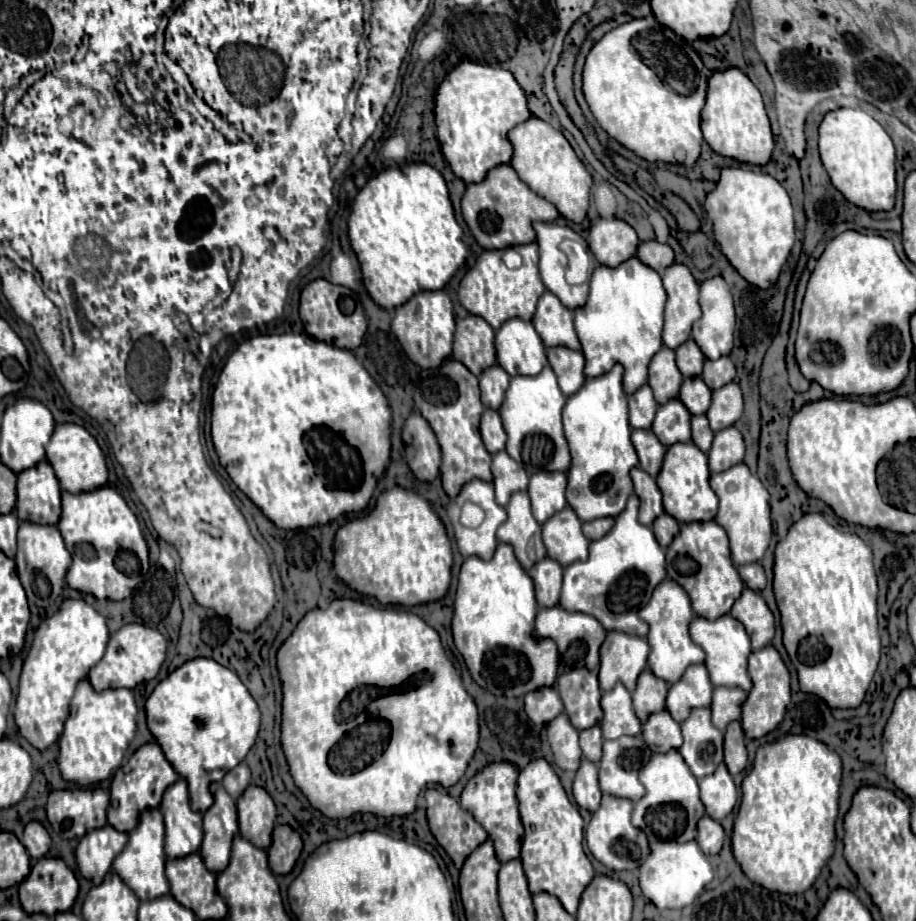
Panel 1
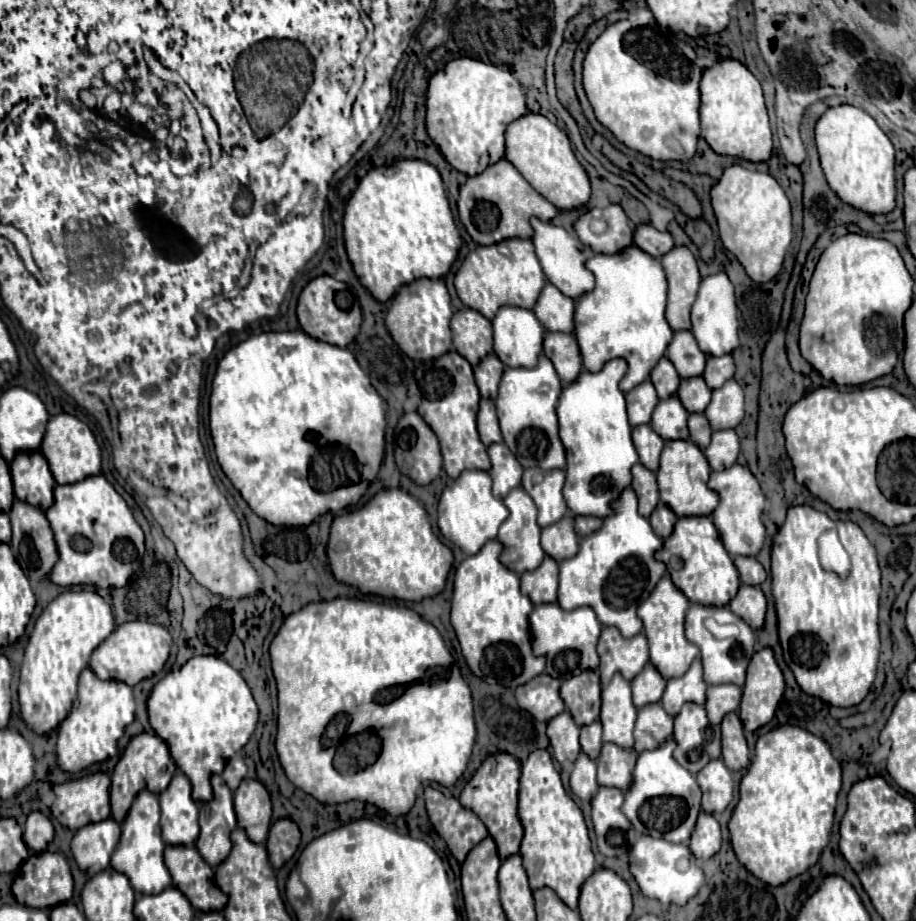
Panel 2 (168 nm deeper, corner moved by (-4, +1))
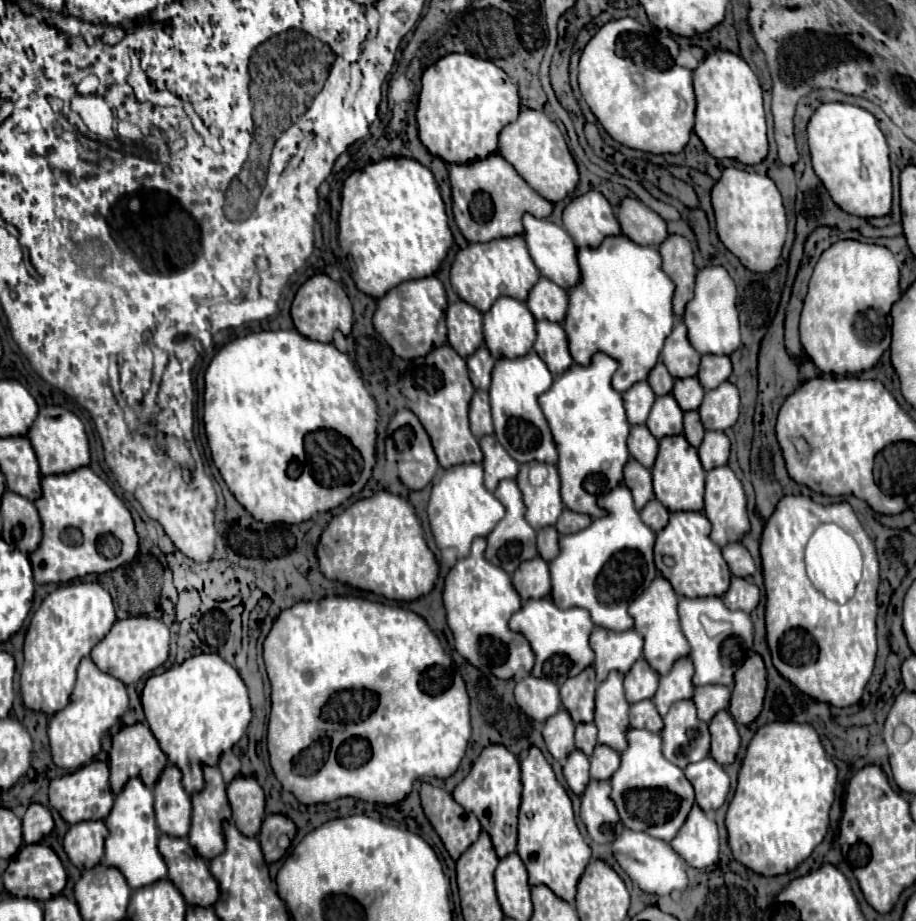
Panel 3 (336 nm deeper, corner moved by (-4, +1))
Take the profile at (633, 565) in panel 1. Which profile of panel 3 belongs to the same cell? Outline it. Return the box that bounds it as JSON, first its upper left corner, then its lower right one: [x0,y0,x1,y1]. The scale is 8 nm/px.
[549,483,657,631]

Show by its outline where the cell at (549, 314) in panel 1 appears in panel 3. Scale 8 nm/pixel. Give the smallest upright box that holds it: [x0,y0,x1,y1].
[527,277,567,323]

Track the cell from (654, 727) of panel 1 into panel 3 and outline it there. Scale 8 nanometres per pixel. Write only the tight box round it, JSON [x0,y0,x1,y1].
[629,701,663,733]

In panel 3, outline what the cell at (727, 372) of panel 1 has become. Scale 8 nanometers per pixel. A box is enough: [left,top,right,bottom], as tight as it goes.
[697,355,731,391]

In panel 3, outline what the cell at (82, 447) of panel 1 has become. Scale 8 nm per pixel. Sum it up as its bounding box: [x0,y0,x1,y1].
[29,405,91,475]

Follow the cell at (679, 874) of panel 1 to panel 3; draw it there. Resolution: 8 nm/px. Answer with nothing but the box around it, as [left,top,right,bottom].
[613,829,689,895]

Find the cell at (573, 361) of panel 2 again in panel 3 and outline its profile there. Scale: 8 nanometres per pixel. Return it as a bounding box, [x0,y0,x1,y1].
[533,321,573,375]

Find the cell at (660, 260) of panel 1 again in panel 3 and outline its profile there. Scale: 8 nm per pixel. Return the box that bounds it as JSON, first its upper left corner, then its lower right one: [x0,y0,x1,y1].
[617,199,669,247]

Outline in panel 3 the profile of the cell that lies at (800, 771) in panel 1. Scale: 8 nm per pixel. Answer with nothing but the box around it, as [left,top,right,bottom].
[725,721,837,877]

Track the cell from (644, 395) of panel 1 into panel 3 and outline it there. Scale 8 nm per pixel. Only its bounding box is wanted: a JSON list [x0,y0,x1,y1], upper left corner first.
[623,381,655,425]

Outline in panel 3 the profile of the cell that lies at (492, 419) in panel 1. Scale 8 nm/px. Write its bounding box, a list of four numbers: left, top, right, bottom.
[469,391,493,439]

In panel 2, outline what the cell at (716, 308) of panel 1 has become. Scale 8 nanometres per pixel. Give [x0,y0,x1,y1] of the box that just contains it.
[691,273,739,355]

